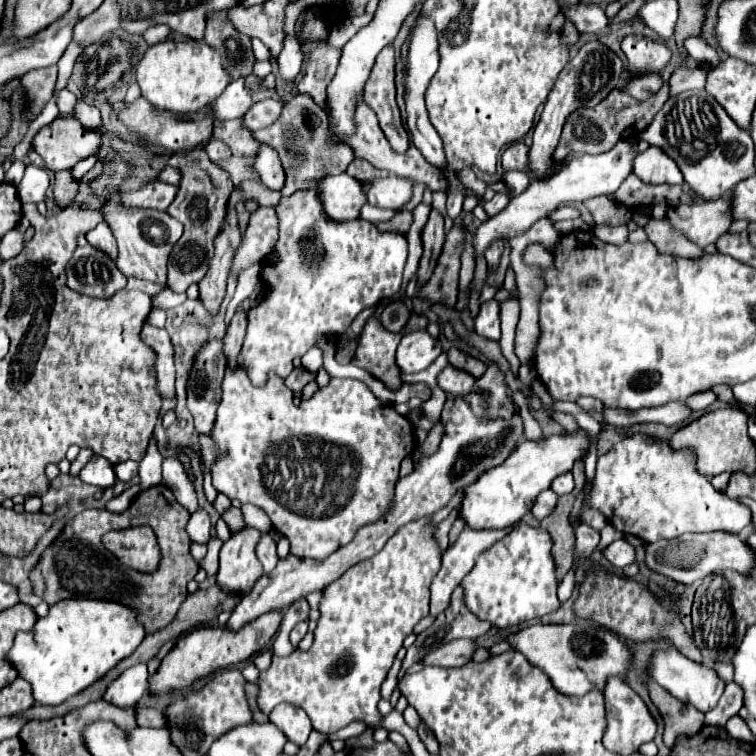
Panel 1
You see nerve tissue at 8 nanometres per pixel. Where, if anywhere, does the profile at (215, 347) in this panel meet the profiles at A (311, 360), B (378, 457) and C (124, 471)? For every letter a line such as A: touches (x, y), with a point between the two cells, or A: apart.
A: apart
B: touches (220, 398)
C: apart

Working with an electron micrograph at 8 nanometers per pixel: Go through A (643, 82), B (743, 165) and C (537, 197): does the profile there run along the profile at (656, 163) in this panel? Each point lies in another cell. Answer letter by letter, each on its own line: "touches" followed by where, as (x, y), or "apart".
A: apart
B: touches (671, 158)
C: touches (633, 162)

